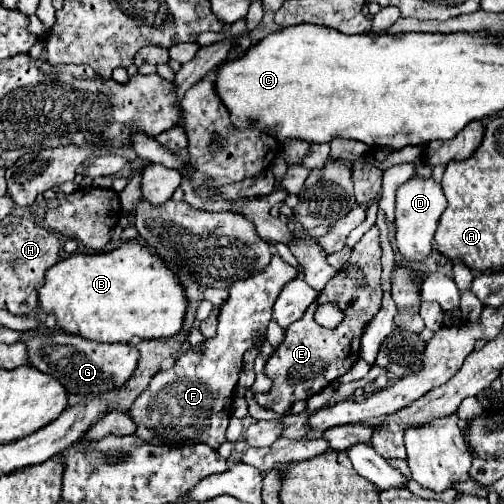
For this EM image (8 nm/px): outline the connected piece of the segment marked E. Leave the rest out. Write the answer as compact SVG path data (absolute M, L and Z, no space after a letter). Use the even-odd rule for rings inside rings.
M373 226L353 246L353 252L351 252L349 260L351 260L351 264L355 264L355 266L359 266L363 270L365 286L357 284L345 272L337 272L327 282L327 286L317 296L317 300L307 308L303 318L293 322L285 330L283 342L275 348L275 352L267 360L263 374L273 380L273 390L269 394L255 394L255 400L257 400L259 406L283 414L283 412L287 412L291 408L293 402L307 400L313 394L327 388L331 382L335 382L347 370L351 370L351 366L359 360L361 336L363 336L367 324L381 310L381 300L383 300L383 290L381 290L381 246L379 246L379 230L377 230L377 226ZM329 300L339 300L339 308L343 308L343 314L345 314L341 324L337 328L333 328L333 330L323 328L313 320L313 314L315 314L317 306L325 304Z

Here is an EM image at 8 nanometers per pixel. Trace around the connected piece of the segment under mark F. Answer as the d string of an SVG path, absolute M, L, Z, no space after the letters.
M275 252L265 270L235 282L229 288L229 300L219 312L217 336L189 348L189 352L175 362L175 368L155 374L151 386L135 400L135 406L131 406L129 414L139 426L135 434L159 446L205 442L211 448L219 448L227 440L225 430L231 418L237 378L243 368L243 354L265 336L281 288L299 274L297 266L291 266Z

